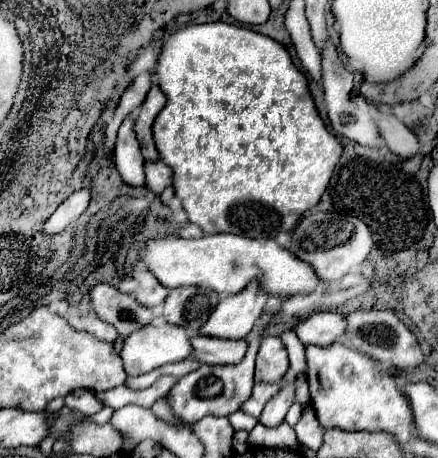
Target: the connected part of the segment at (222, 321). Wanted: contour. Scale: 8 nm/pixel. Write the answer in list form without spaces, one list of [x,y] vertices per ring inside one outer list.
[[[252,282],[240,294],[220,300],[208,322],[200,328],[200,334],[210,338],[228,338],[242,340],[250,334],[256,320],[262,316],[262,308],[268,300],[268,294]]]

